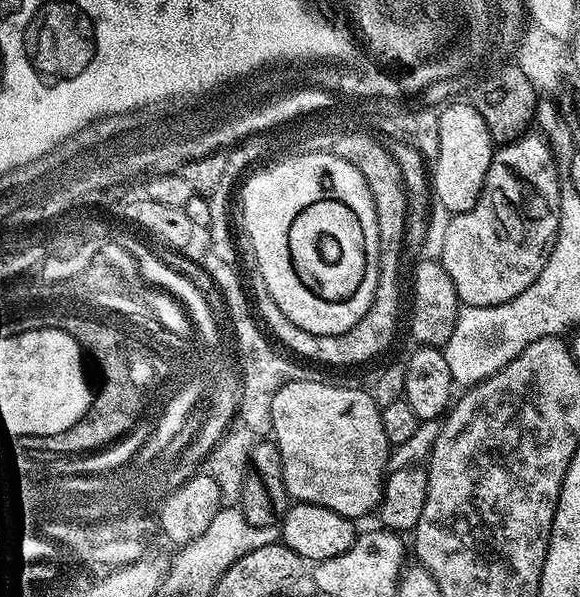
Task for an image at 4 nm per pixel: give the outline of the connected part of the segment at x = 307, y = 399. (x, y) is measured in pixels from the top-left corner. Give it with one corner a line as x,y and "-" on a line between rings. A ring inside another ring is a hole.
325,380
306,383
288,383
270,398
272,403
272,434
276,444
276,450
280,454
280,477
289,499
296,502
309,502
315,506
325,506
334,512
341,514
343,518
359,520
363,514
368,514
377,509
380,505
380,495
384,492
384,479
386,477
386,467
388,465
388,455
390,447
386,440
386,432
382,432
381,407
376,405
371,393
367,389
355,390
352,386
331,386

